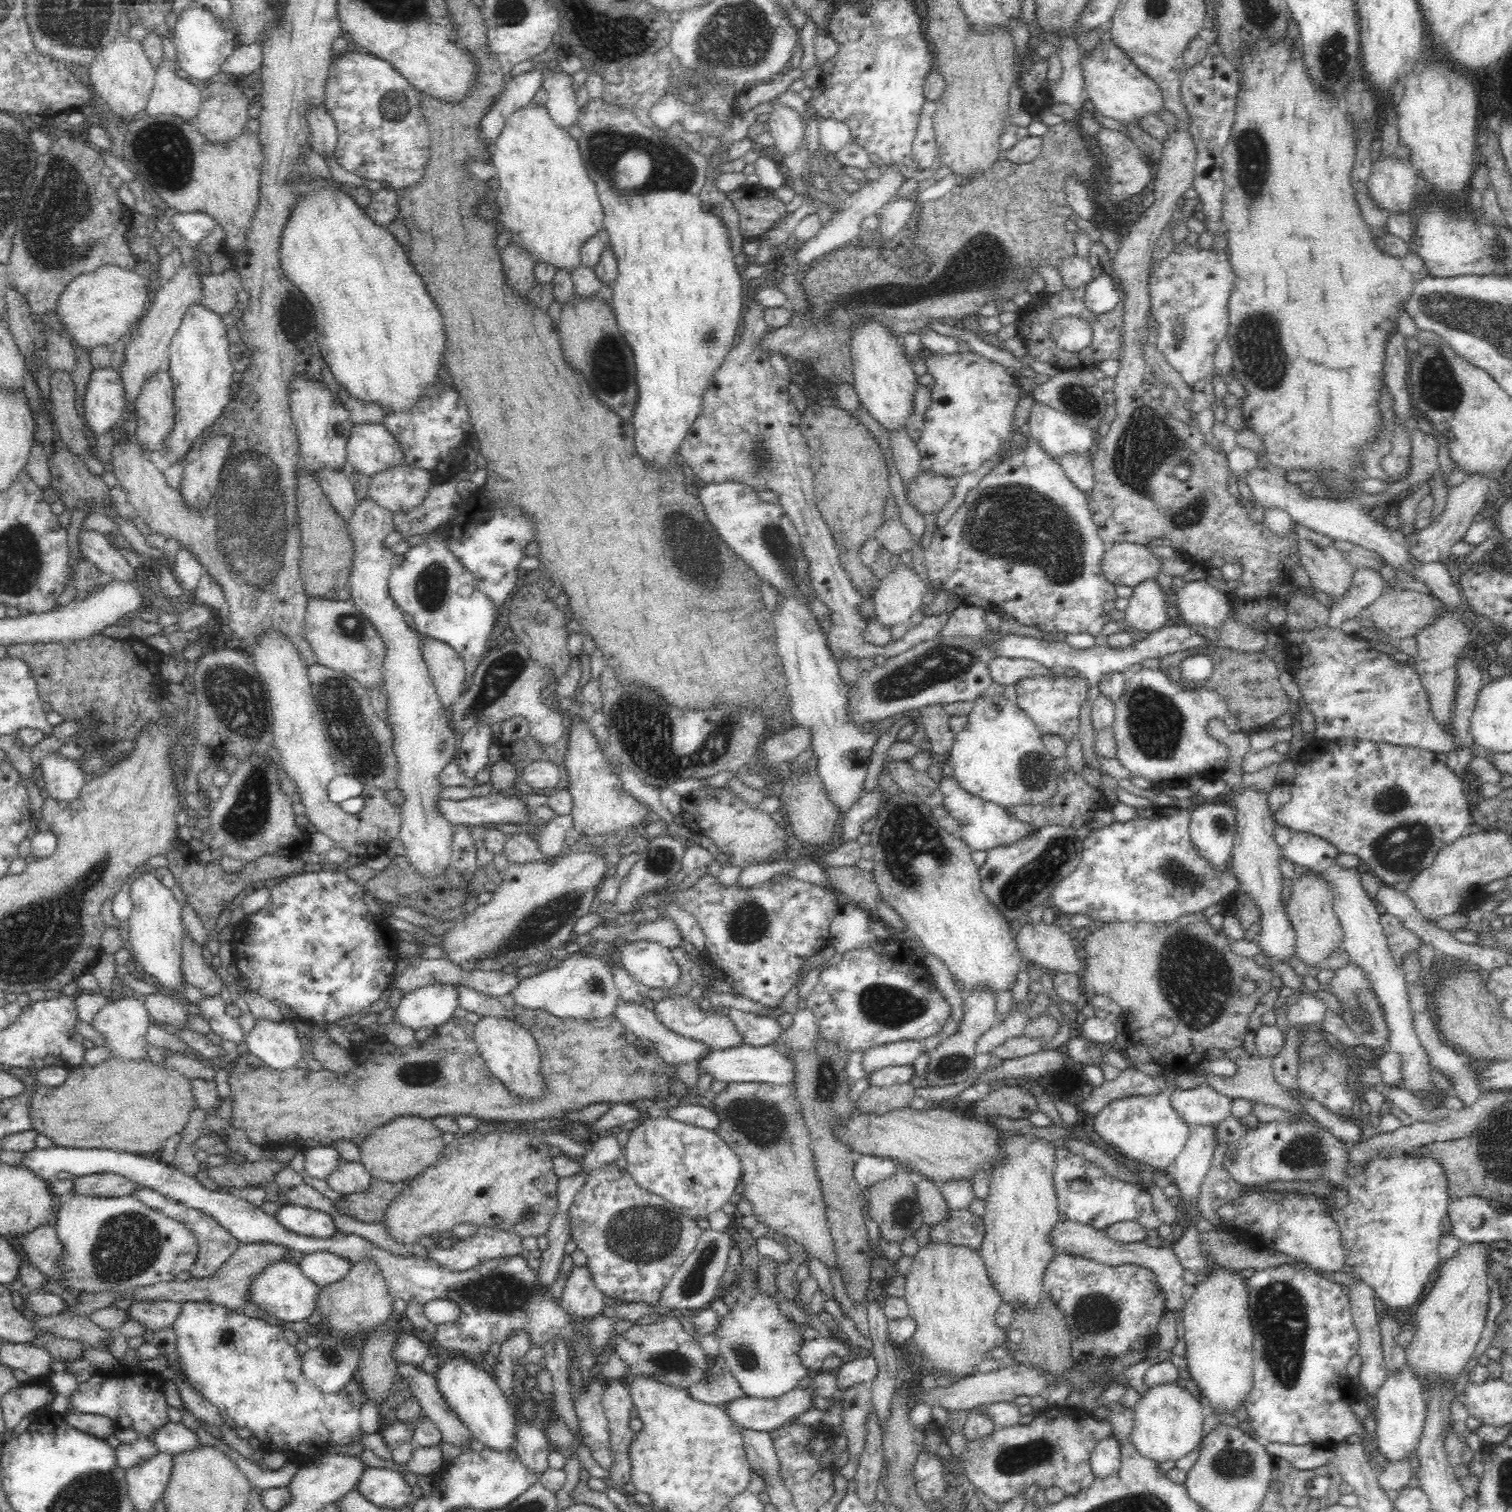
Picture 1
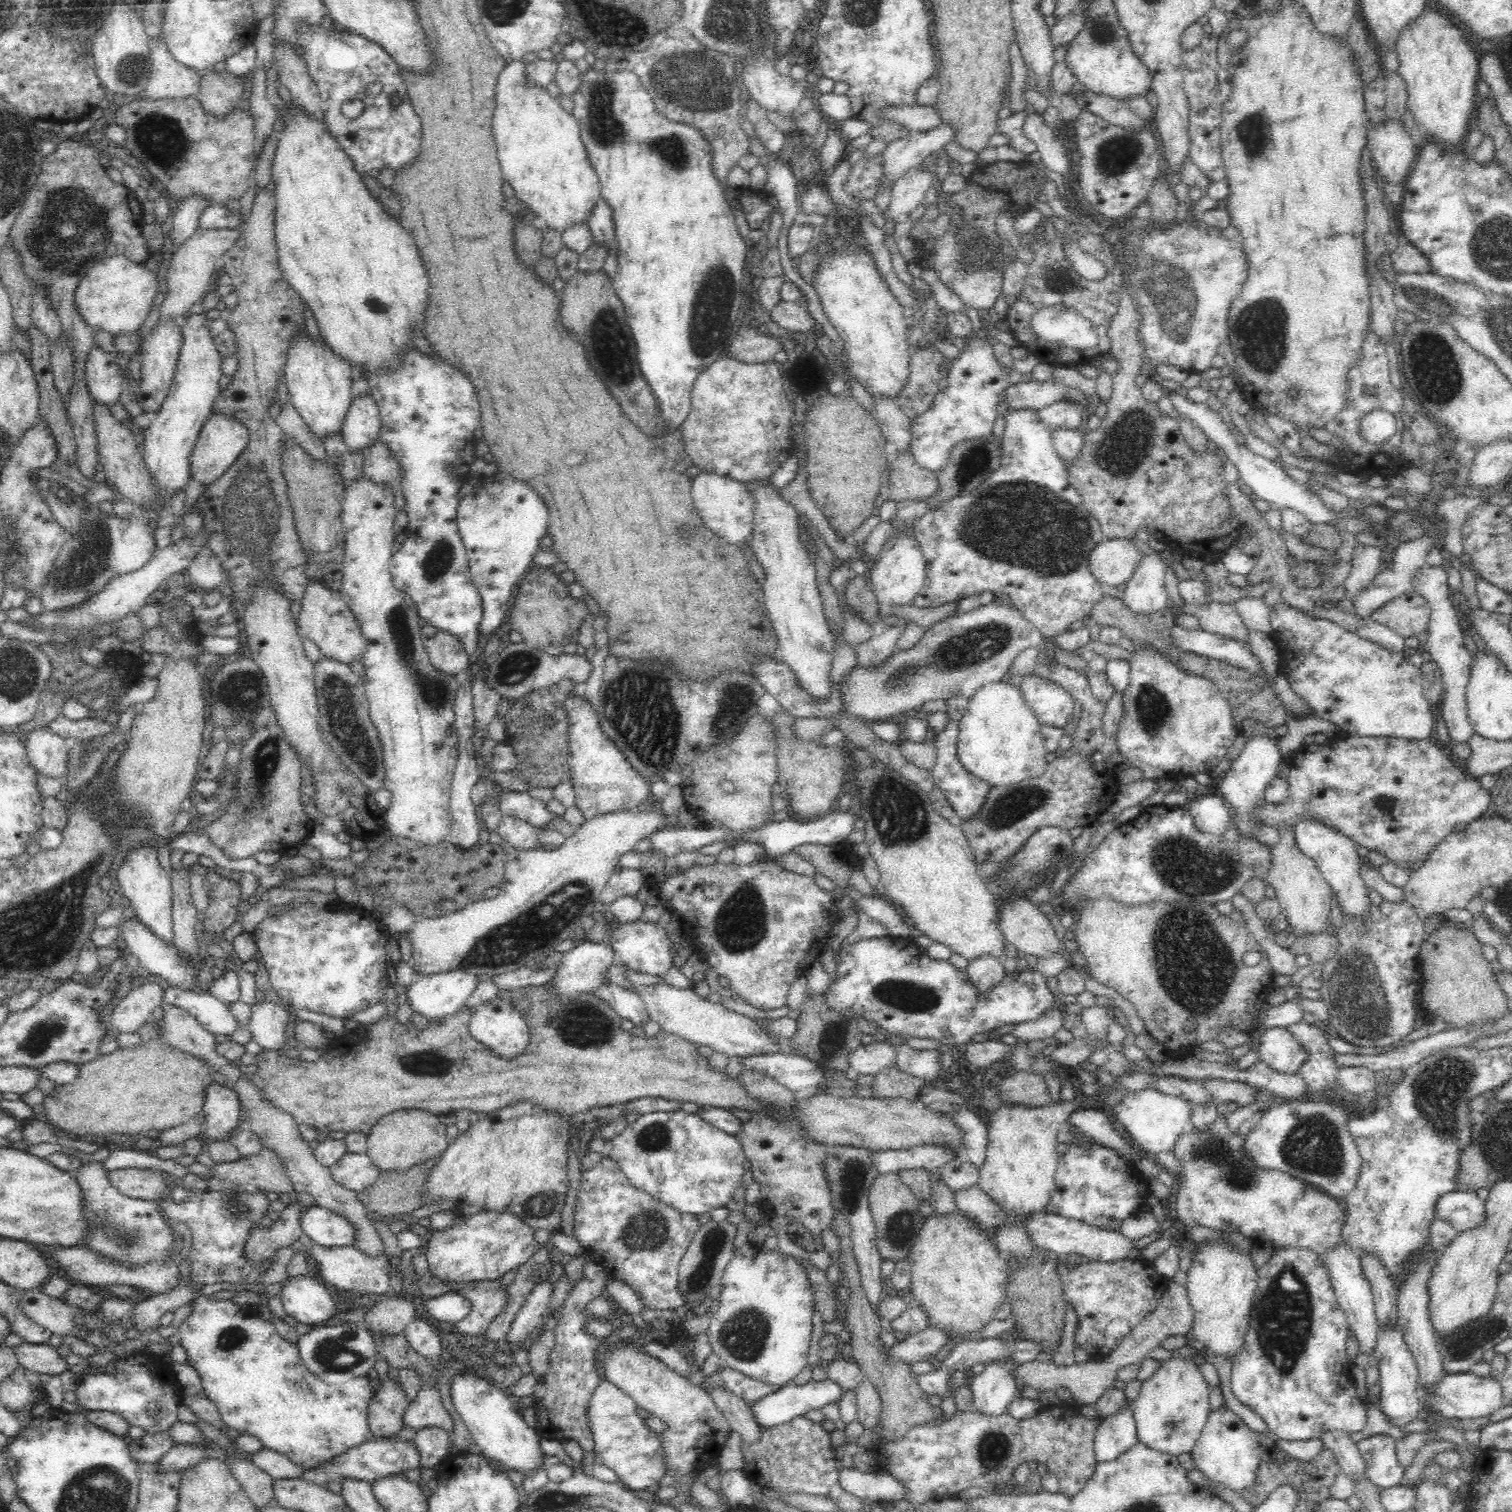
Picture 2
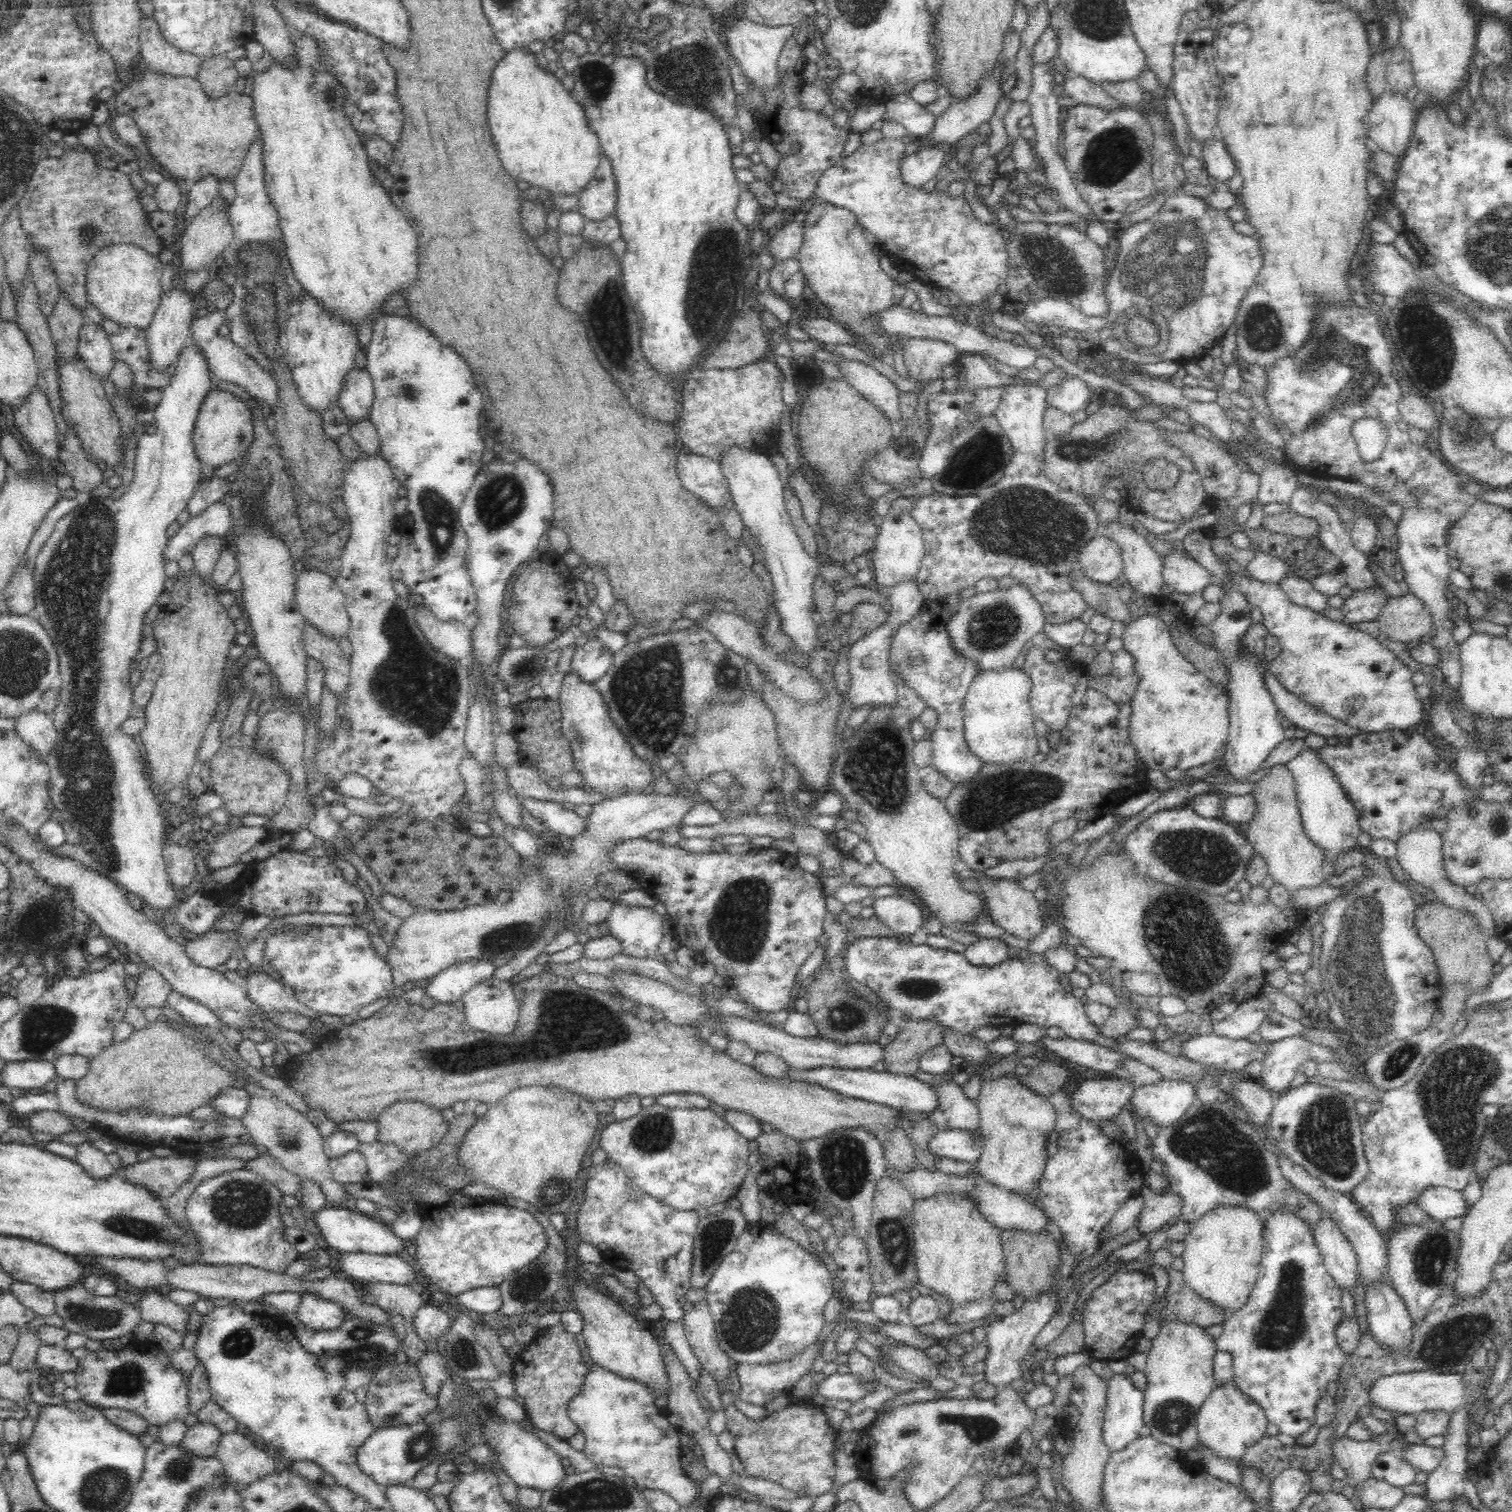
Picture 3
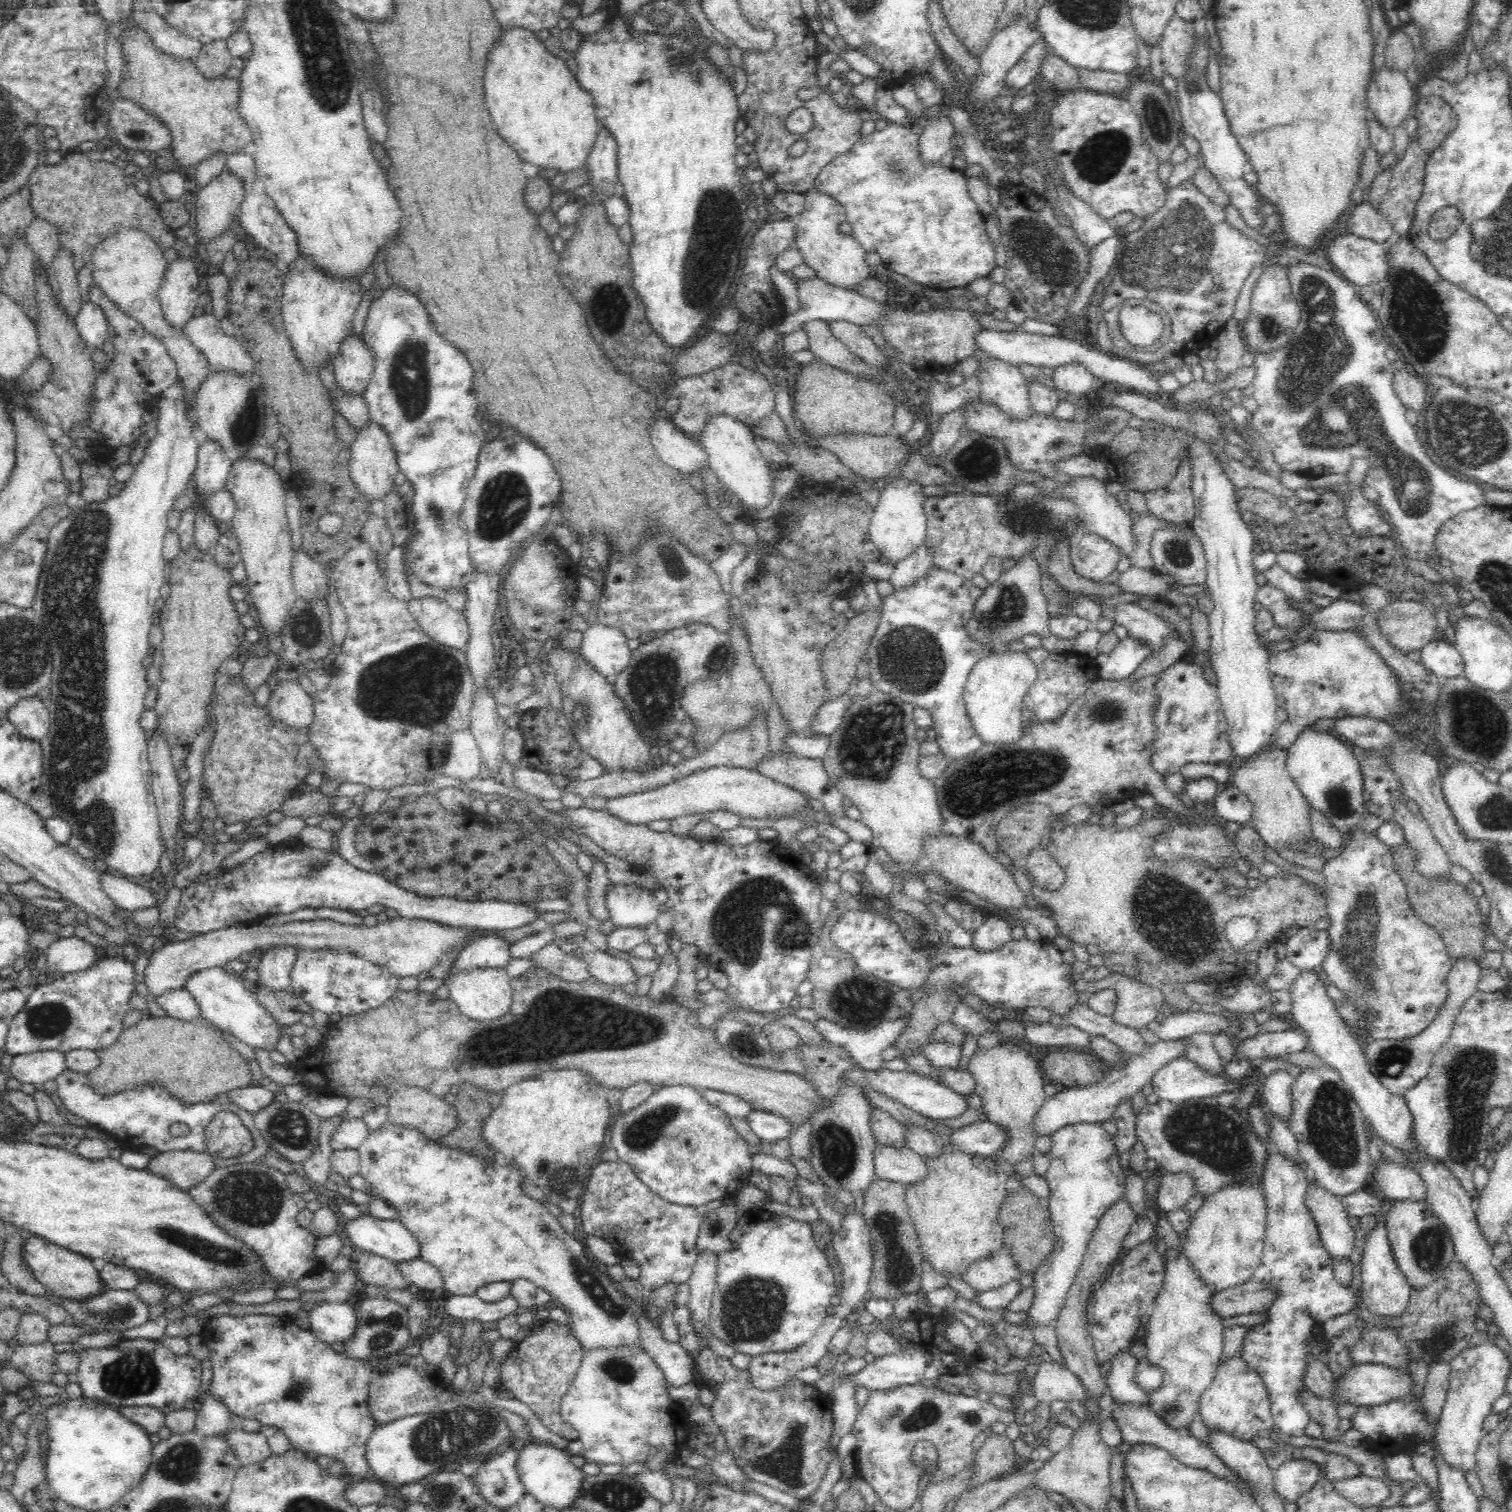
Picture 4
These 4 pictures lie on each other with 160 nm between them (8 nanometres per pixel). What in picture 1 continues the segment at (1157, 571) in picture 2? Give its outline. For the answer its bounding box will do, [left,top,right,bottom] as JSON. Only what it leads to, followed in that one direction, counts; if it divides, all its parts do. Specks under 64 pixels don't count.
[1125,579,1171,634]

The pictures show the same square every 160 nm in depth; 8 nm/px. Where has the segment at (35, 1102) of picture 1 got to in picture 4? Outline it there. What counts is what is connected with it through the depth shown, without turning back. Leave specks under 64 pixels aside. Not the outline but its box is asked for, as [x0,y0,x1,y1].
[86,1016,253,1103]

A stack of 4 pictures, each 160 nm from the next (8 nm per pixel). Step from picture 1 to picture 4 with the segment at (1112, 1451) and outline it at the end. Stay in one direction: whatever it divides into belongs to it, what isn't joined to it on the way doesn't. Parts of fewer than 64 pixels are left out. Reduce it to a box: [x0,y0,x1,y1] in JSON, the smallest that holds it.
[1105,1350,1147,1406]

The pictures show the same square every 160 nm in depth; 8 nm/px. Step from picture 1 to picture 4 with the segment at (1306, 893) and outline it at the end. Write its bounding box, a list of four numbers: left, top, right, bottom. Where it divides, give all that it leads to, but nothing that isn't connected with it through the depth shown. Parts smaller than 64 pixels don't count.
[1232,749,1313,855]

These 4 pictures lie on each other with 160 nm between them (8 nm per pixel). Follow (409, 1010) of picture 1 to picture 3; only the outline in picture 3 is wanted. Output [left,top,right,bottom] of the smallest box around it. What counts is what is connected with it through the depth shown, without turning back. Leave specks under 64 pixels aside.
[424,960,494,1005]

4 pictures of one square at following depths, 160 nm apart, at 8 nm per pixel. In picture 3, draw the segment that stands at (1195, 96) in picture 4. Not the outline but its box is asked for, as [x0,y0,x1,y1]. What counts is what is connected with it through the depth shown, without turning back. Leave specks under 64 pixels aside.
[1203,134,1236,183]

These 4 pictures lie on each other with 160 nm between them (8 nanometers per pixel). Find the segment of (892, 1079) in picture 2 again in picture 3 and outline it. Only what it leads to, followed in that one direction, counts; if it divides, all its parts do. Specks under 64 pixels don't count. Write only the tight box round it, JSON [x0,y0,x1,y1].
[882,1020,945,1077]

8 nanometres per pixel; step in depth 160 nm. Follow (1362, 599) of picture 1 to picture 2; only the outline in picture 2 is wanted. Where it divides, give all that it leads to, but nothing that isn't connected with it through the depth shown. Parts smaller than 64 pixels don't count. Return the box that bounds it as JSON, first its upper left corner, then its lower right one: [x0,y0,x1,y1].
[1342,544,1383,600]

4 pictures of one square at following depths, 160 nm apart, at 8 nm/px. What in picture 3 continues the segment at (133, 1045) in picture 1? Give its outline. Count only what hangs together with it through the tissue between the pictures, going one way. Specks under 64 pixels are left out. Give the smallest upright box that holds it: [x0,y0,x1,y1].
[128,967,170,1008]

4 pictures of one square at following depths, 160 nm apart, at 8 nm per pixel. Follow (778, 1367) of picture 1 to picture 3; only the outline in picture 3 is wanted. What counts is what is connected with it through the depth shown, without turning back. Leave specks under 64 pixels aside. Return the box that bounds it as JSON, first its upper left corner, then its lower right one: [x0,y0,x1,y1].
[705,1221,834,1364]

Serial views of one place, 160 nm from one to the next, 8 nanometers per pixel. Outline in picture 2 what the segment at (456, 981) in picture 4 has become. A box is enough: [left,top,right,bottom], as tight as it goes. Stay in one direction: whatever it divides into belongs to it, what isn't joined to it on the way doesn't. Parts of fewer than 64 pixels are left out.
[469,995,532,1060]

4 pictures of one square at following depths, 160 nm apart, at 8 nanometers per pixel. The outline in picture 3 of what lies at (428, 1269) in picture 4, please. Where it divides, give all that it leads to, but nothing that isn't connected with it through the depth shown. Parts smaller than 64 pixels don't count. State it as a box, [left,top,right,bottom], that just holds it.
[336,1252,422,1285]

